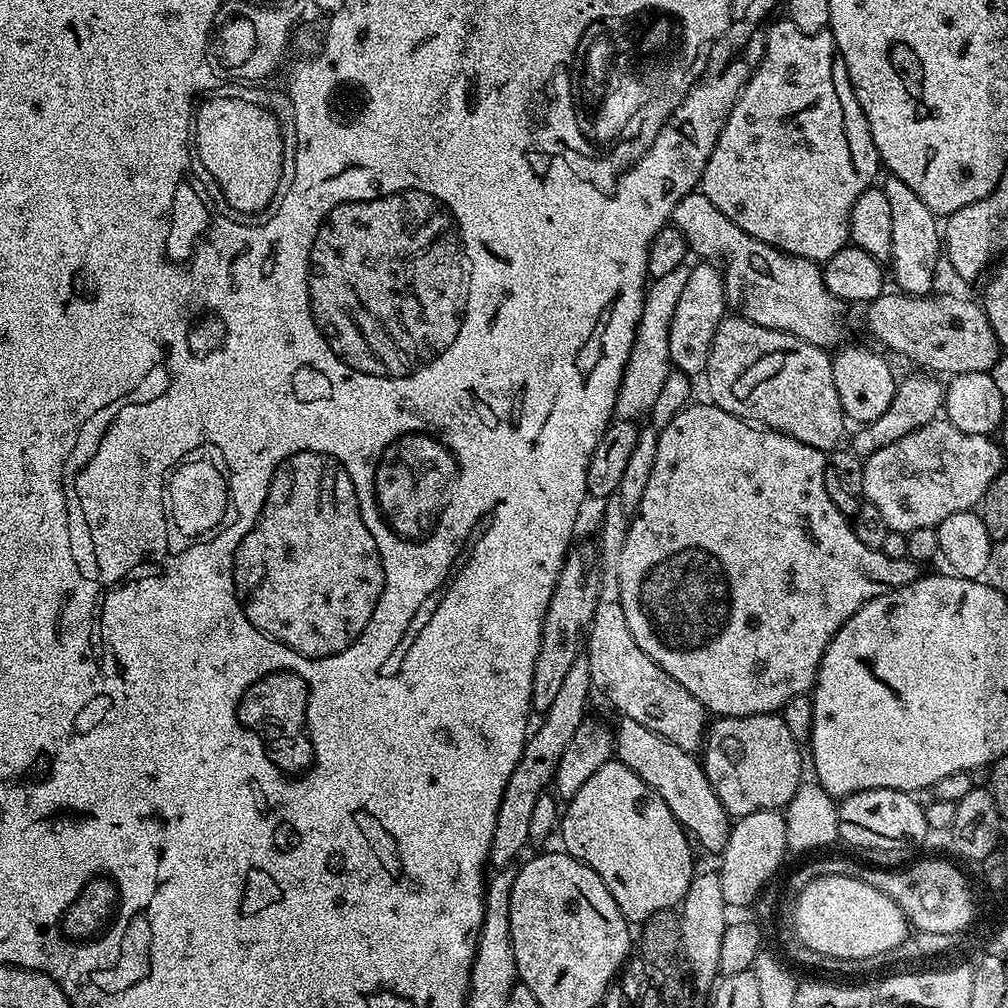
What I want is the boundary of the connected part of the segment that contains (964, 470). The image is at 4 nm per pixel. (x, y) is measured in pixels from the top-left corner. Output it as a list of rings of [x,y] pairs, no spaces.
[[[937,418],[906,434],[906,438],[890,446],[882,446],[882,450],[865,459],[863,499],[878,506],[882,518],[886,518],[886,526],[893,532],[907,534],[923,528],[935,528],[942,518],[950,518],[950,514],[975,509],[982,494],[986,494],[986,486],[990,486],[1005,467],[1004,460],[1005,453],[1001,452],[999,443],[992,436],[962,434],[962,430],[947,418]]]

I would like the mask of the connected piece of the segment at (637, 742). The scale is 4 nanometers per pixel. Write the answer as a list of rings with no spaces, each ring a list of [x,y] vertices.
[[[621,719],[619,723],[614,728],[615,759],[634,770],[646,786],[660,795],[662,802],[670,806],[670,814],[674,814],[676,821],[697,845],[700,843],[704,847],[705,853],[722,854],[732,833],[733,821],[718,794],[714,794],[714,786],[710,786],[701,761],[693,753],[674,746],[674,742],[666,742],[666,738],[654,734],[654,730],[638,726],[638,722]]]

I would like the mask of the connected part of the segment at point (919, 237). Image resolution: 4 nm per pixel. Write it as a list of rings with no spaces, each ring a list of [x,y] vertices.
[[[889,175],[887,179],[888,181],[883,181],[882,187],[890,206],[890,234],[892,235],[891,279],[892,276],[896,279],[897,286],[895,287],[901,293],[907,293],[910,296],[927,296],[936,288],[934,287],[936,284],[936,267],[939,266],[940,260],[942,264],[941,225],[938,223],[938,217],[930,210],[930,206],[926,206],[926,202],[922,202],[922,198],[918,198],[918,194],[914,194],[914,190],[910,190],[910,186],[906,186],[906,182],[902,182],[897,176],[893,175]]]

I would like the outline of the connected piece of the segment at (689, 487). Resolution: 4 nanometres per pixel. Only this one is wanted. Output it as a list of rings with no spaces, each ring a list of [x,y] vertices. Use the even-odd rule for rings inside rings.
[[[711,402],[689,403],[658,432],[658,454],[654,457],[650,483],[646,485],[646,494],[642,494],[638,510],[631,517],[626,546],[620,551],[622,610],[626,610],[626,622],[630,625],[630,634],[634,634],[634,642],[638,642],[638,646],[642,646],[642,650],[646,650],[646,654],[650,654],[650,658],[654,658],[674,682],[682,682],[682,686],[686,686],[686,690],[690,690],[690,694],[717,717],[776,714],[783,710],[790,698],[811,693],[826,646],[830,646],[834,634],[838,634],[843,624],[874,597],[916,580],[918,565],[915,560],[886,558],[879,548],[862,546],[862,542],[858,542],[858,534],[854,534],[849,517],[844,517],[832,501],[828,484],[830,488],[823,451],[736,417]]]

